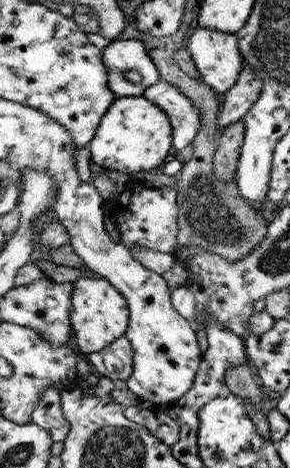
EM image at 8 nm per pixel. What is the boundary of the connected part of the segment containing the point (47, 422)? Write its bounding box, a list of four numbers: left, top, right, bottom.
[32,388,70,442]

